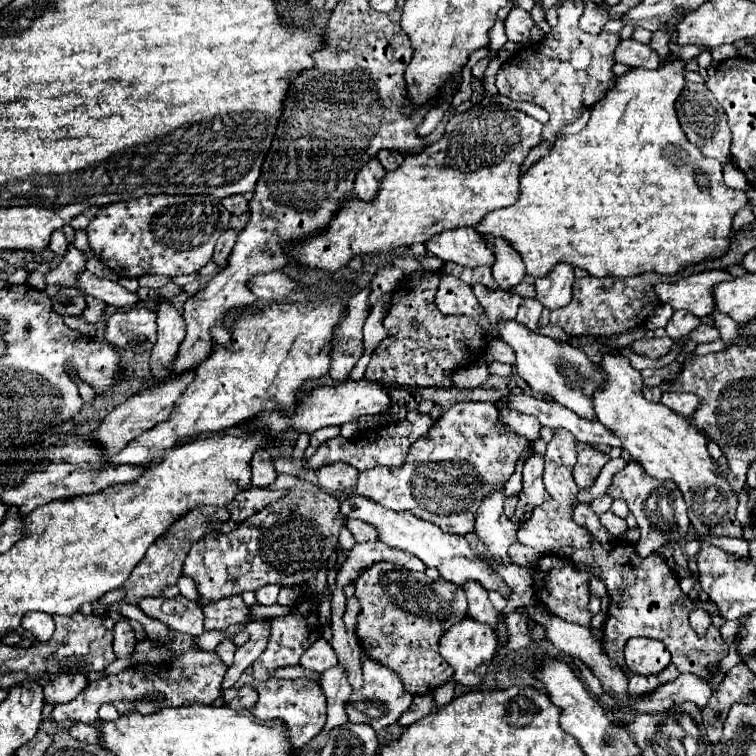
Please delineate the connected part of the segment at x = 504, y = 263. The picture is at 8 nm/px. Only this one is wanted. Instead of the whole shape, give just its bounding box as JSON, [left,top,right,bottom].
[487,240,525,290]

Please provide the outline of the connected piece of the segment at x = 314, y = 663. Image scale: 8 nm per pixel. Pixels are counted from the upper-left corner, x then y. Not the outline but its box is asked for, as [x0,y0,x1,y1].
[299,638,337,672]

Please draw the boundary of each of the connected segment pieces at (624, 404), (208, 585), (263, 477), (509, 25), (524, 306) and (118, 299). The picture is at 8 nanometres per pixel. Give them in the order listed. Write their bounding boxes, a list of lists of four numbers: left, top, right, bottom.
[[593,354,743,536],[183,490,345,606],[251,450,277,488],[505,6,533,44],[517,298,543,332],[79,272,141,308]]

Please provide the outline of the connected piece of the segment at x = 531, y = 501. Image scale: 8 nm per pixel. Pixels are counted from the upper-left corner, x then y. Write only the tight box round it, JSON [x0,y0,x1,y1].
[511,454,551,526]

